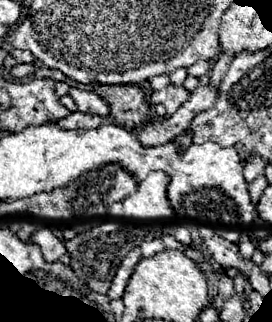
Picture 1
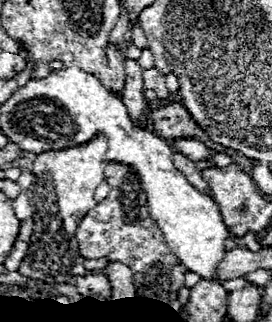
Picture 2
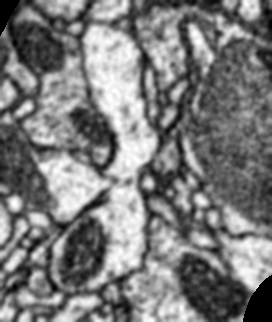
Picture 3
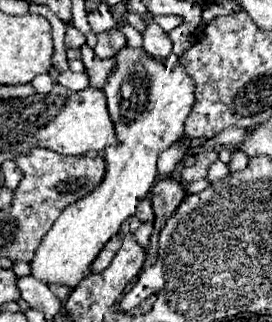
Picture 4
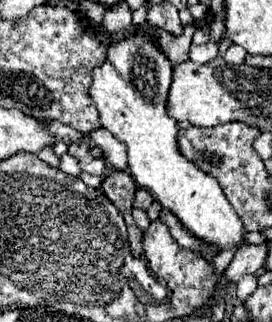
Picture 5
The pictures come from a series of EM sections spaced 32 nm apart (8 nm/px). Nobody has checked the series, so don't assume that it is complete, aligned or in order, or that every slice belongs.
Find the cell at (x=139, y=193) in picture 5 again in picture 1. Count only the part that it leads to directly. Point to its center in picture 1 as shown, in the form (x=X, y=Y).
(x=87, y=100)

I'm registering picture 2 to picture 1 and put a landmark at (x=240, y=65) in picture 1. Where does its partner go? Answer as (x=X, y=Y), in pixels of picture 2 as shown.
(x=113, y=2)

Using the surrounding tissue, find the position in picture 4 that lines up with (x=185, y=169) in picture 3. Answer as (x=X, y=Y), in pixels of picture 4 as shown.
(x=194, y=189)

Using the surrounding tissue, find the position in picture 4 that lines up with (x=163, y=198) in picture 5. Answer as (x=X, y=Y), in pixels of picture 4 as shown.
(x=116, y=225)

